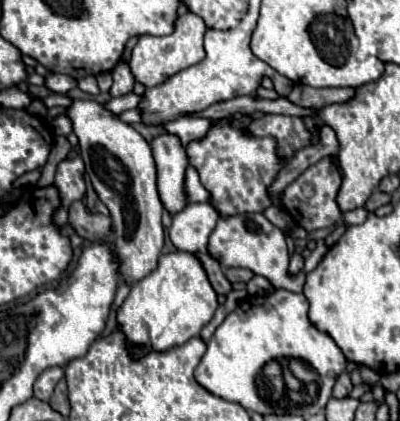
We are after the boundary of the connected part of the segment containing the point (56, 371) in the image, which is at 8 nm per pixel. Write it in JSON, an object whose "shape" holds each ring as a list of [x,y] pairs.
{"shape":[[[48,368],[48,370],[44,370],[44,372],[38,376],[36,384],[34,384],[34,396],[36,396],[38,400],[44,400],[44,402],[46,402],[46,400],[52,396],[54,386],[56,386],[56,382],[58,382],[62,376],[64,376],[64,370],[62,370],[62,368]]]}

